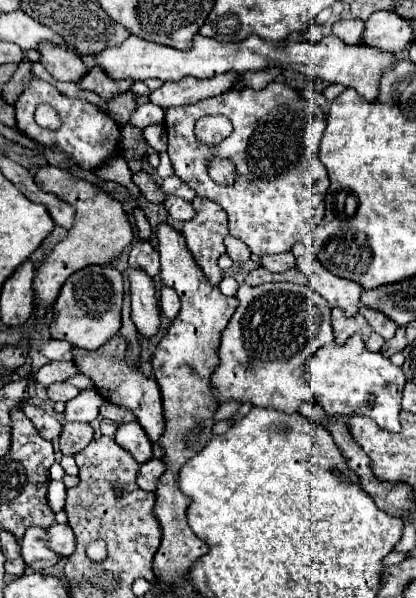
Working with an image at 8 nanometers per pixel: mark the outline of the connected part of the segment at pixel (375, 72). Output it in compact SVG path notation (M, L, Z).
M196 34L192 40L192 48L188 50L178 50L172 46L142 40L138 36L128 36L116 48L104 48L102 52L92 54L90 58L94 66L102 68L104 74L108 74L108 78L114 78L114 80L160 78L162 82L178 82L184 76L212 78L216 74L228 74L228 72L244 74L244 72L256 72L270 66L278 66L278 68L288 68L294 72L302 72L306 76L326 80L330 84L342 84L346 88L354 88L368 102L378 96L378 80L382 76L382 70L396 60L394 54L380 52L376 48L348 46L342 40L338 40L334 34L328 34L320 42L314 42L314 44L312 42L286 42L284 46L280 42L268 42L260 36L250 36L242 42L218 42L214 38L204 38Z

